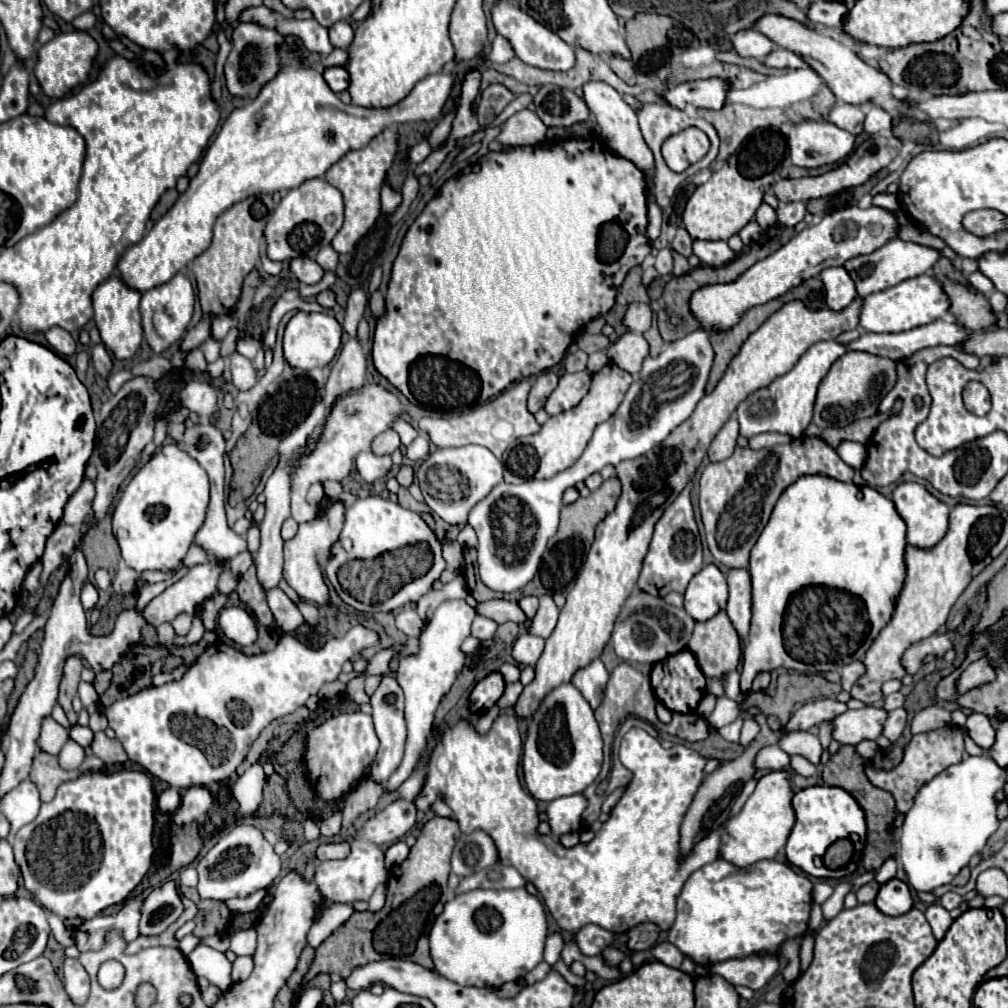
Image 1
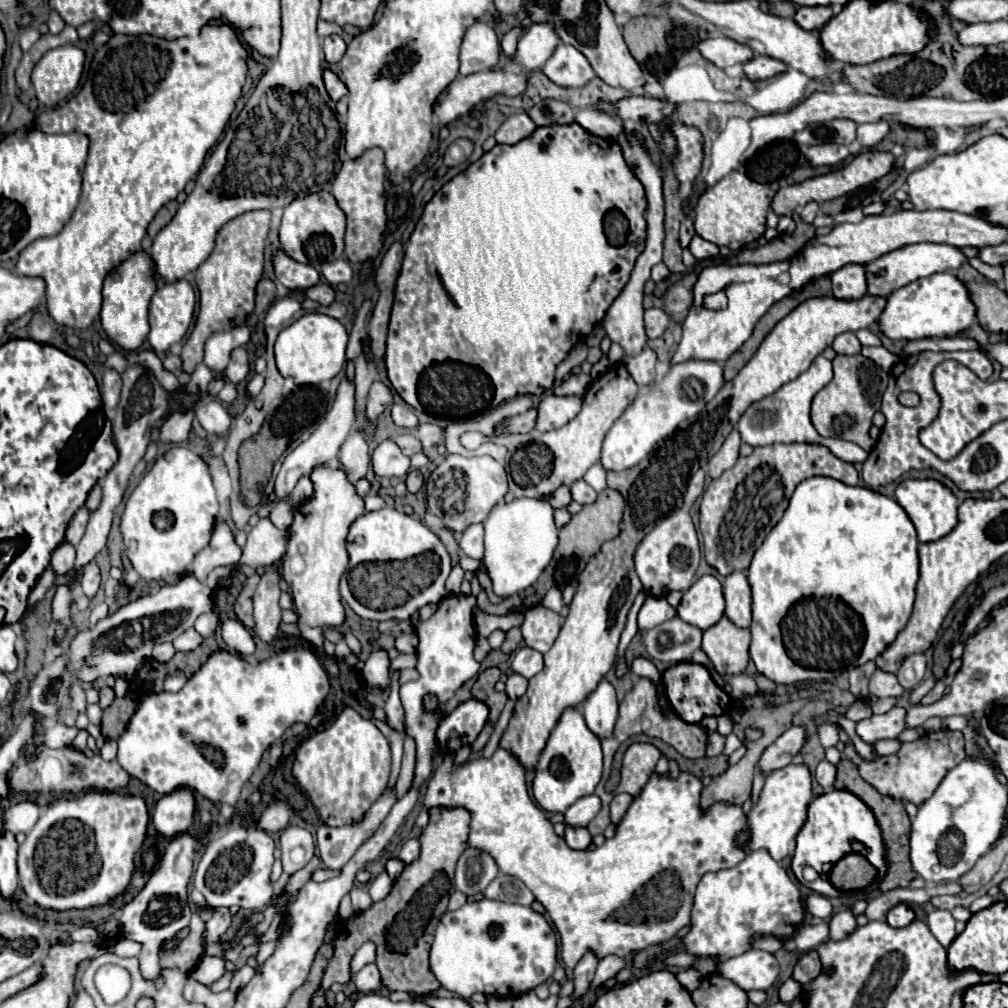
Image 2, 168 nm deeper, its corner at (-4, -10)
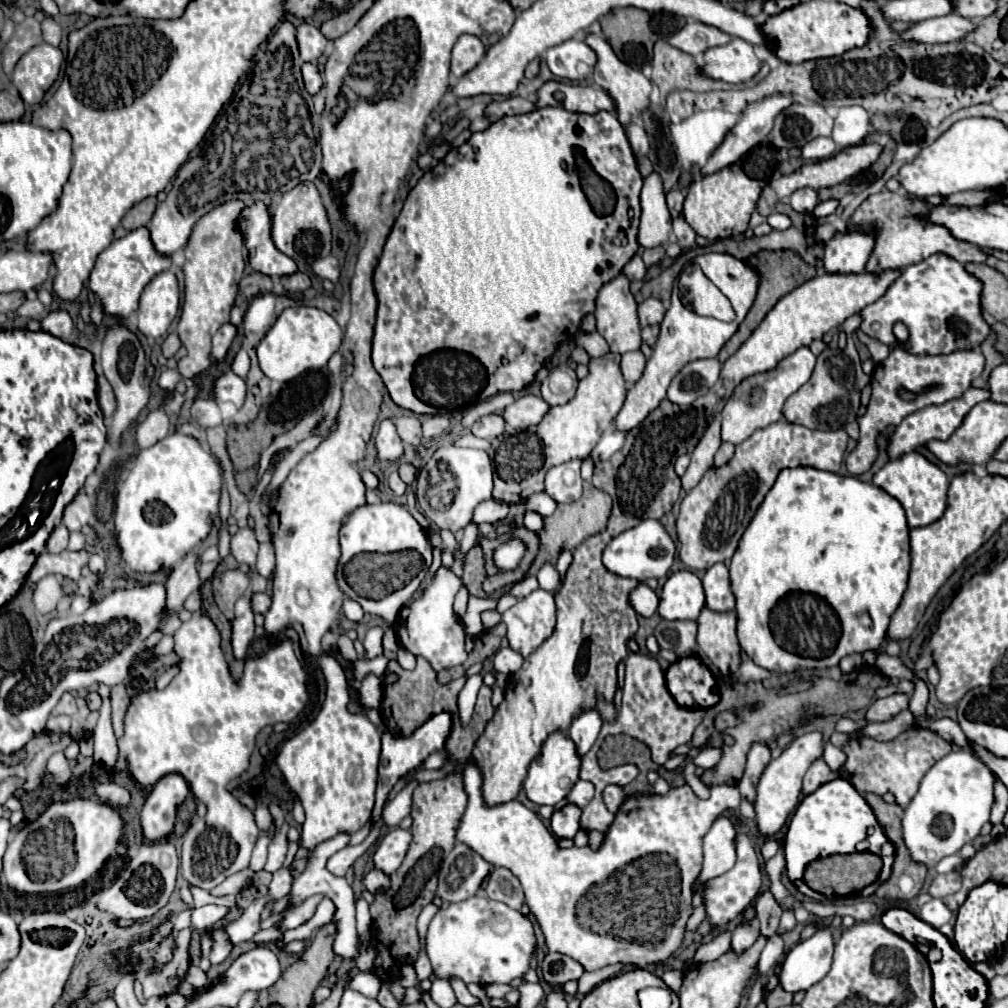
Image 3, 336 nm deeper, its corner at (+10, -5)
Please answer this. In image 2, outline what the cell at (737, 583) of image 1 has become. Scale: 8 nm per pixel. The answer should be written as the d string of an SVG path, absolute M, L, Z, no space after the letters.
M732 572L724 580L724 600L726 600L726 618L736 626L750 626L750 584L742 572Z

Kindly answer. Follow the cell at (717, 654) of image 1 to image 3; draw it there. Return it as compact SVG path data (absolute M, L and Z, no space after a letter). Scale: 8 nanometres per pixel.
M708 607L698 617L698 647L718 667L722 675L732 675L740 665L740 645L736 639L734 611L716 613Z

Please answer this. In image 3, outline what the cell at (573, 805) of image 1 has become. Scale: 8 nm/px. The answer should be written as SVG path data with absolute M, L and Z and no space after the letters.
M580 779L580 781L572 787L572 791L568 793L566 799L568 799L568 803L578 805L580 809L584 809L592 797L594 797L594 785L592 785L592 783L586 783L586 781Z

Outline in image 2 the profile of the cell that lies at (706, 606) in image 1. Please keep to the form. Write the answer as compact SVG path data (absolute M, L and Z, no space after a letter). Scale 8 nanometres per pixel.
M700 576L684 592L676 616L700 630L714 626L724 616L722 584L714 576Z

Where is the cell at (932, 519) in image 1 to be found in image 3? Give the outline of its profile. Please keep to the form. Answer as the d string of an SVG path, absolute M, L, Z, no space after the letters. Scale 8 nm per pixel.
M904 453L902 457L898 457L896 461L886 463L872 479L872 483L880 489L884 489L888 495L892 495L894 499L900 501L900 505L906 511L908 517L908 527L916 529L916 527L926 527L934 521L938 521L944 515L946 509L946 491L948 491L948 479L944 475L944 471L936 465L932 465L930 461L926 461L926 457L922 457L920 453Z

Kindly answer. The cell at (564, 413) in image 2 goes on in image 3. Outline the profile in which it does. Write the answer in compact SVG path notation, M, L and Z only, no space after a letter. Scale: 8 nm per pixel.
M528 393L516 399L510 407L506 407L504 419L508 425L516 429L528 429L528 427L538 425L548 411L550 411L550 405L540 395Z

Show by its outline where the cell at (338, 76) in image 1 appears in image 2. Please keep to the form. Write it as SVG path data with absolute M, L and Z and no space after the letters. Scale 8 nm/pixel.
M324 70L324 86L326 86L326 90L328 90L328 96L336 102L336 100L340 100L346 92L348 92L348 88L342 84L342 80L334 74L334 72L330 72L330 70Z

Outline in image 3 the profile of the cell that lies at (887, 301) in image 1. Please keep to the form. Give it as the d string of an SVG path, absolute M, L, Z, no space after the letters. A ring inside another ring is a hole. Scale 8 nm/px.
M932 255L922 263L902 269L902 275L888 287L888 291L878 301L862 309L864 321L860 329L892 347L892 327L902 321L910 331L908 349L916 355L940 355L958 349L972 349L990 333L990 327L980 313L980 289L982 283L978 283L964 265L946 255ZM872 323L878 323L880 329L872 331Z

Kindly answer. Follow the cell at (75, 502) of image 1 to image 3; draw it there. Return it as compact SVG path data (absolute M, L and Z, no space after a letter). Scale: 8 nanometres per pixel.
M60 523L60 525L52 531L52 535L50 535L48 543L46 543L48 551L50 551L50 553L60 553L60 551L64 551L64 549L68 547L68 535L70 535L70 533L68 533L66 525Z

